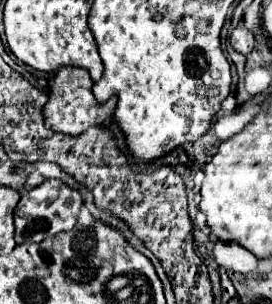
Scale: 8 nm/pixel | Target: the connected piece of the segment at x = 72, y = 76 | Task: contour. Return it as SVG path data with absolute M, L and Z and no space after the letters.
M62 67L52 79L52 85L48 89L48 103L44 105L44 121L46 125L64 135L80 135L88 127L102 125L106 119L112 117L116 107L116 99L112 97L108 103L100 105L92 95L92 79L86 69L78 67Z

